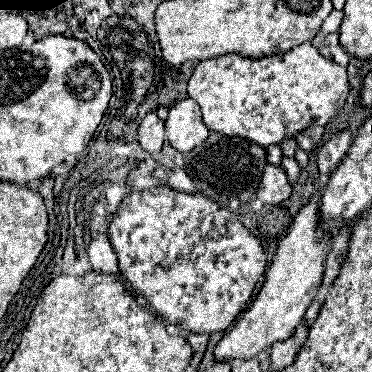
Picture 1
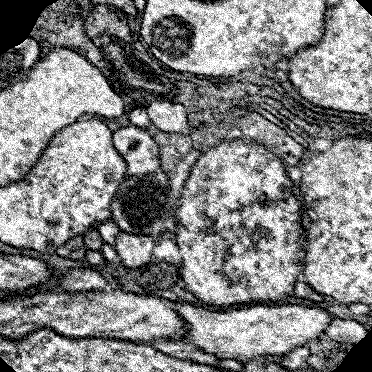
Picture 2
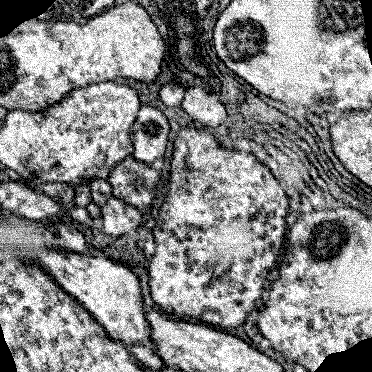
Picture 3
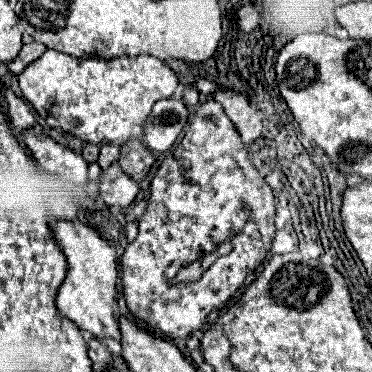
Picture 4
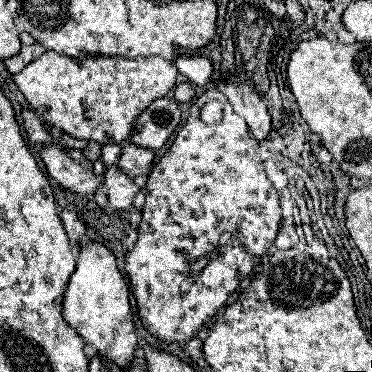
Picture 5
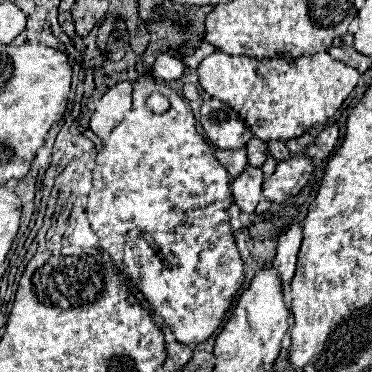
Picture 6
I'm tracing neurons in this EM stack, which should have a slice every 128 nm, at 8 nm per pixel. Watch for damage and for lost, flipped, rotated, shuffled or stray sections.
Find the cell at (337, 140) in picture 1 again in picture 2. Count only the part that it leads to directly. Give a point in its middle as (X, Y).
(75, 281)

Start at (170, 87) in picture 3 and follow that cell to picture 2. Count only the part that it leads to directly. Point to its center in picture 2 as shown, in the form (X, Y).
(138, 115)

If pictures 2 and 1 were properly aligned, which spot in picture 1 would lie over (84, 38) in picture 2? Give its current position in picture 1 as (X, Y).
(133, 15)

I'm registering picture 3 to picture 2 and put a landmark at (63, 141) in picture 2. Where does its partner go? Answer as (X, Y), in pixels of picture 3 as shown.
(93, 94)

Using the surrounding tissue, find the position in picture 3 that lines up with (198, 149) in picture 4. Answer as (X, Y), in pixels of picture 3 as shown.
(183, 147)

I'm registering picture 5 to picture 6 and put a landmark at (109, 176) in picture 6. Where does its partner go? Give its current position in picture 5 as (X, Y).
(262, 176)

